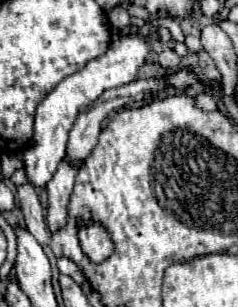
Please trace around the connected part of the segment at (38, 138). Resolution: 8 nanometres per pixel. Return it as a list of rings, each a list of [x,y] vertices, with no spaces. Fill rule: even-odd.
[[[115,35],[113,41],[111,41],[111,47],[107,49],[105,55],[87,63],[81,71],[65,77],[43,99],[43,103],[37,107],[37,115],[35,115],[35,133],[31,137],[33,143],[23,153],[25,173],[27,173],[27,179],[33,187],[45,187],[51,181],[53,173],[57,171],[59,161],[65,157],[69,131],[71,131],[75,119],[79,117],[79,113],[87,105],[91,105],[105,89],[121,87],[121,85],[137,79],[137,69],[145,63],[149,53],[151,53],[149,51],[149,37],[143,37],[143,35],[127,35],[127,37]]]

